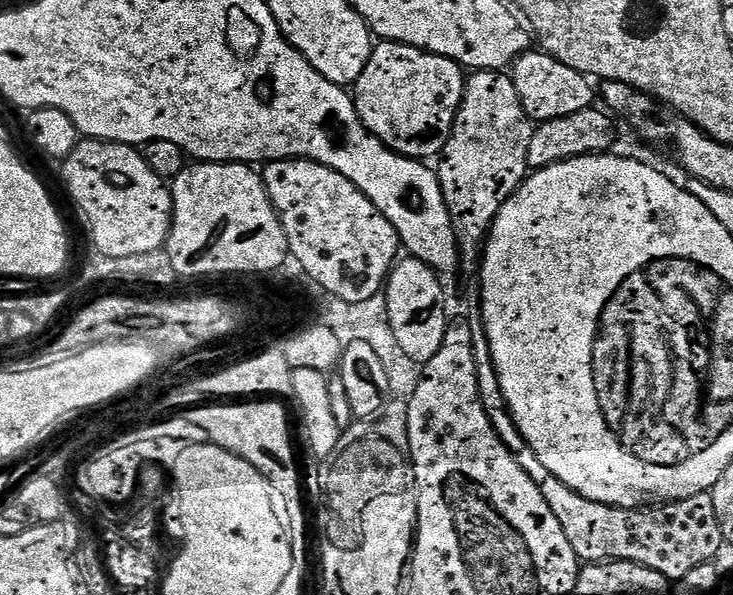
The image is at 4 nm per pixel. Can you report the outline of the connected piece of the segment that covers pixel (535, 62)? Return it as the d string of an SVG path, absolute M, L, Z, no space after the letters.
M543 50L523 52L511 65L510 75L528 119L533 122L578 114L578 110L593 107L598 100L597 85L589 77L566 66L566 62L558 62L558 58Z

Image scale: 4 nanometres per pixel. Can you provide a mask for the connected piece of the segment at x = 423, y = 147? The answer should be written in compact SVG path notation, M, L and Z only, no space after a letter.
M386 40L373 47L366 70L355 82L354 99L364 125L387 148L403 156L436 158L443 153L452 133L465 83L465 69L457 60Z

